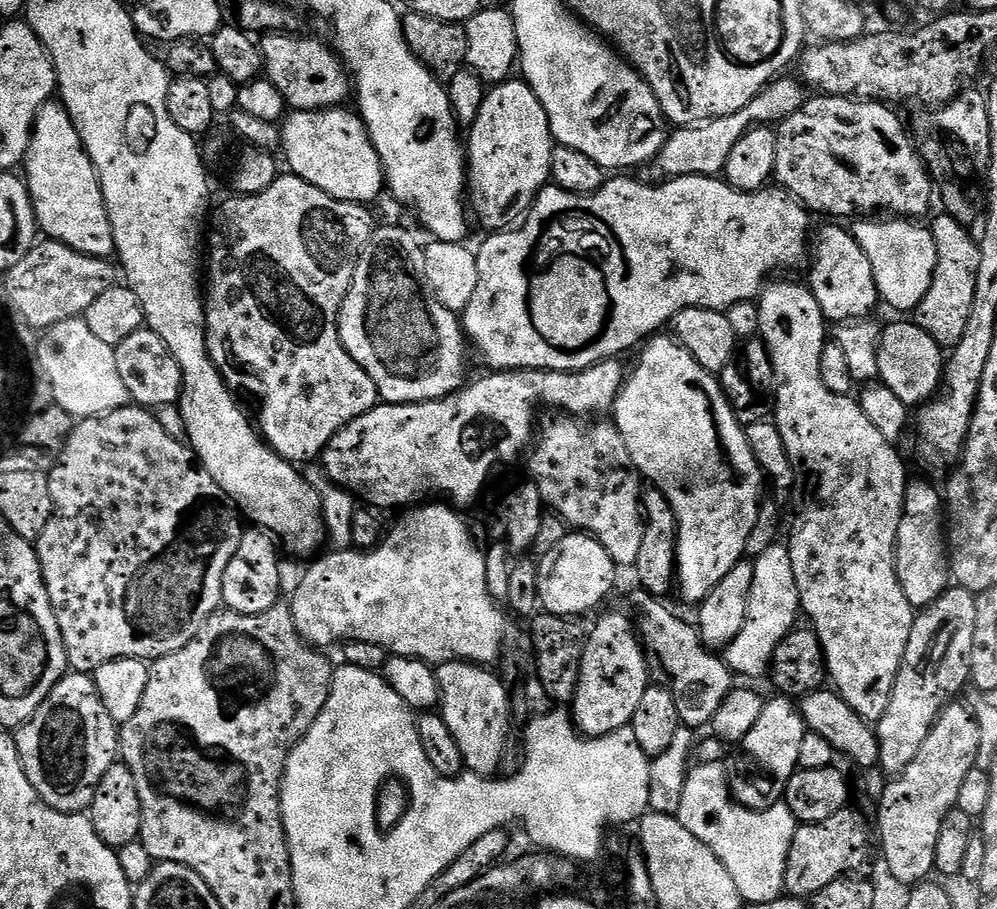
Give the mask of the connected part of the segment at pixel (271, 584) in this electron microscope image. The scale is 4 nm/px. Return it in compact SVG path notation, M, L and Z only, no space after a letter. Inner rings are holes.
M252 526L249 529L249 532L247 529L241 535L238 550L234 550L234 558L230 558L230 566L226 566L226 574L222 578L222 604L229 612L262 614L262 610L270 610L281 599L280 556L276 553L277 541L265 529L259 526Z

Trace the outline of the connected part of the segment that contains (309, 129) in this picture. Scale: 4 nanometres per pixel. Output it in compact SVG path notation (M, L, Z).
M337 106L335 108L321 108L318 112L298 112L293 111L291 115L283 121L282 124L282 153L288 159L291 175L300 176L303 180L309 180L314 186L318 186L318 190L322 190L327 196L333 196L335 200L345 200L351 204L363 204L365 206L371 205L371 200L376 200L380 196L380 191L383 193L386 188L386 181L384 178L384 167L378 158L378 154L374 150L372 140L368 137L368 131L364 128L364 122L360 119L355 111L347 112L347 107Z

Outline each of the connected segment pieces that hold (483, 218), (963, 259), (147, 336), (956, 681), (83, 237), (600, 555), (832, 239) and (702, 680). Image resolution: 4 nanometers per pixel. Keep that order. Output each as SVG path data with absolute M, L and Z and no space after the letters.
M509 78L485 95L482 110L478 110L478 118L469 132L472 133L466 136L466 188L470 193L471 211L474 216L476 211L481 226L488 228L489 233L511 229L528 215L537 194L544 191L552 175L554 141L546 110L528 83L520 78Z
M940 214L936 221L930 224L934 246L936 247L936 269L934 270L934 282L930 282L930 290L926 290L926 296L916 307L914 323L919 328L926 330L934 342L938 342L941 348L951 350L958 342L962 342L962 334L966 334L966 322L970 322L970 306L974 306L974 286L978 282L978 262L980 261L980 245L977 237L971 236L965 225L959 224L956 219L947 214Z
M145 326L134 330L134 334L122 338L122 342L118 342L114 347L118 374L122 378L122 386L126 386L129 401L149 410L159 410L167 404L176 404L179 401L182 370L174 354L170 354L166 342L162 342L162 338L158 338L152 328Z
M959 586L949 587L948 591L943 592L941 596L933 603L929 604L927 608L923 609L917 615L916 621L912 624L910 630L910 642L906 642L906 654L900 663L898 670L898 678L894 682L894 690L890 698L890 706L886 706L886 714L882 714L880 720L875 721L874 727L876 730L876 737L878 738L878 746L880 747L880 763L881 769L885 768L886 771L892 772L888 774L898 774L902 770L906 770L906 766L910 766L910 762L914 762L918 750L922 750L922 742L926 742L926 734L930 734L930 730L936 724L936 720L940 717L941 712L948 707L949 703L957 699L956 696L965 687L966 689L970 684L970 658L974 650L974 626L976 625L976 596L973 593L966 591Z
M53 98L46 101L38 110L32 127L32 137L28 143L28 152L22 161L23 168L22 179L27 184L28 193L32 199L37 229L47 239L62 242L87 256L108 258L115 253L116 243L110 226L110 214L106 210L102 186L96 176L96 167L88 156L87 150L84 149L84 143L70 114L64 109L59 99Z
M579 530L566 535L556 546L543 553L544 561L539 561L540 577L538 578L538 594L540 595L540 607L543 611L555 616L569 618L584 618L587 612L592 612L612 592L616 584L616 572L618 565L610 558L606 546L594 536Z
M828 222L828 225L820 232L820 241L815 241L810 252L810 264L812 260L812 280L810 287L814 298L818 298L818 306L822 306L824 318L829 322L847 322L850 320L863 320L873 315L876 304L880 300L880 292L874 282L874 270L870 270L870 258L858 246L858 242L852 237L847 227L839 228L839 223Z
M636 590L632 596L638 617L638 635L648 663L648 675L674 694L674 706L678 706L681 725L699 730L703 724L704 727L711 725L714 714L718 714L718 706L722 706L725 698L732 693L734 673L713 649L707 648L702 642L697 625L692 622L687 624L664 603L661 597L643 590Z

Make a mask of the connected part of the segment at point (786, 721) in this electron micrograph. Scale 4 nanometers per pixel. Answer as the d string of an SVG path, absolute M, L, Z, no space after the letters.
M776 694L773 697L765 703L750 734L740 741L740 756L734 757L732 764L727 765L731 799L750 811L764 811L781 803L790 778L800 768L798 753L806 731L800 709L787 696Z

